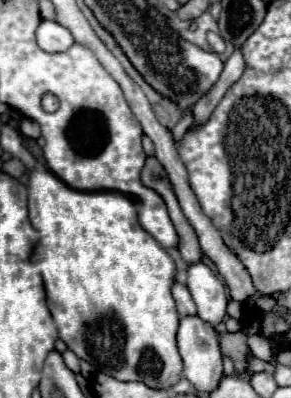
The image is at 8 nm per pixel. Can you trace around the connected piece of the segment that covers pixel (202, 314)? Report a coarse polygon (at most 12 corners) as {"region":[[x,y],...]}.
{"region":[[205,262],[191,264],[187,288],[211,326],[227,314],[223,282]]}

